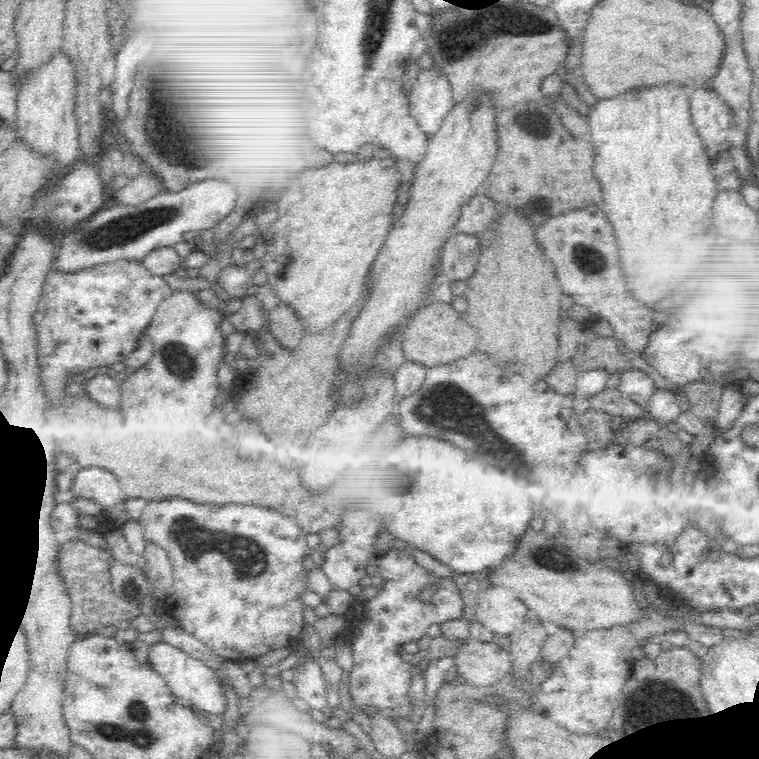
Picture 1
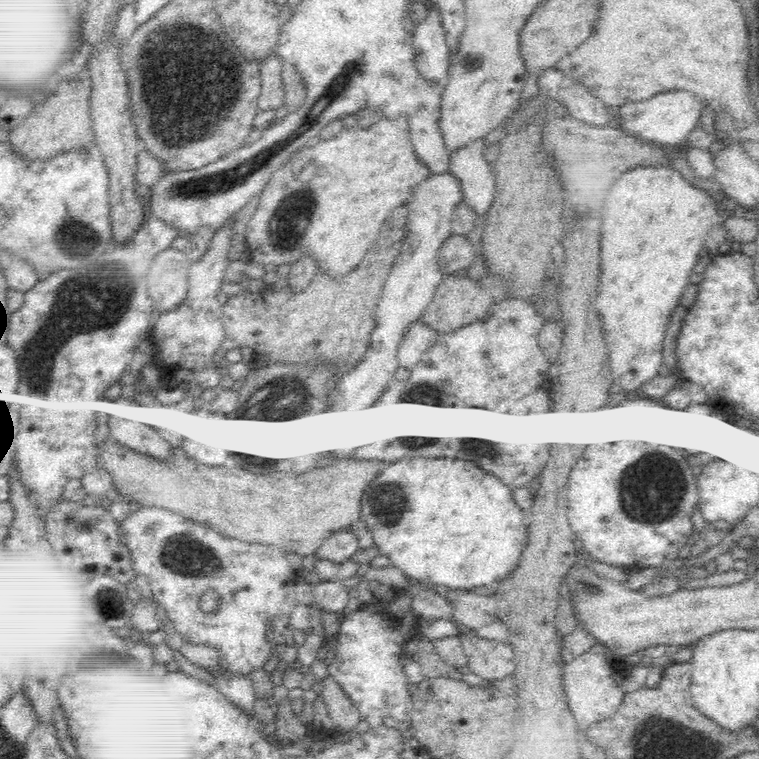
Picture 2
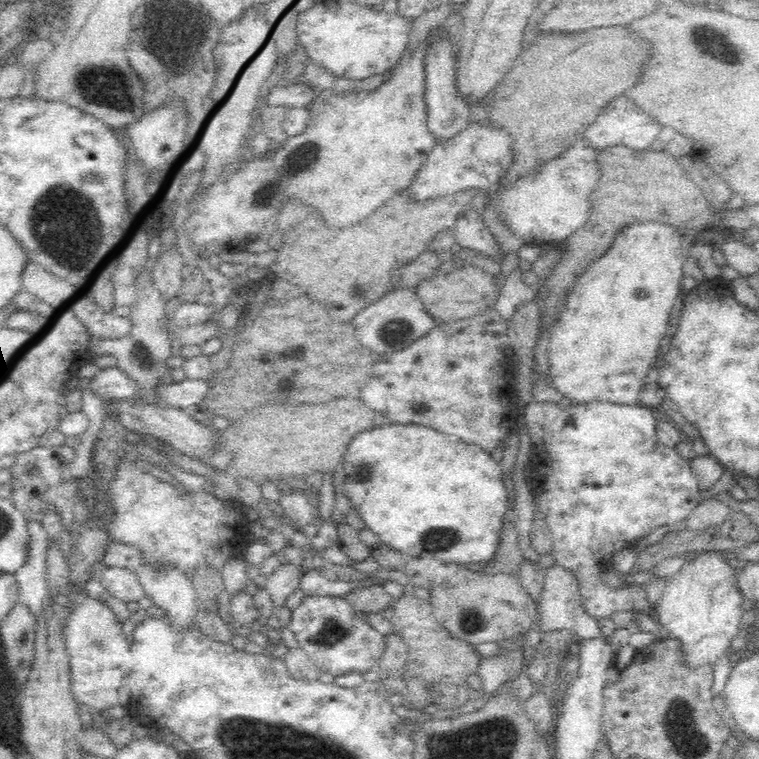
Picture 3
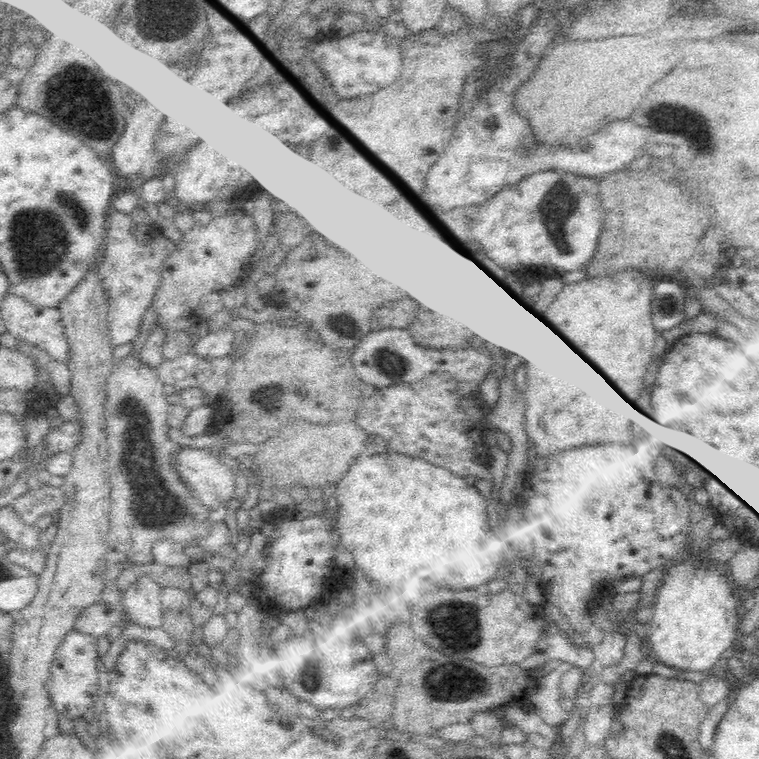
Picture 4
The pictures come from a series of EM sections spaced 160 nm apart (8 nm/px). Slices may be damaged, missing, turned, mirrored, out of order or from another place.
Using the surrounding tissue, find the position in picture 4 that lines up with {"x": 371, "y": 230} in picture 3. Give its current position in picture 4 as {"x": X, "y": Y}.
{"x": 357, "y": 274}

